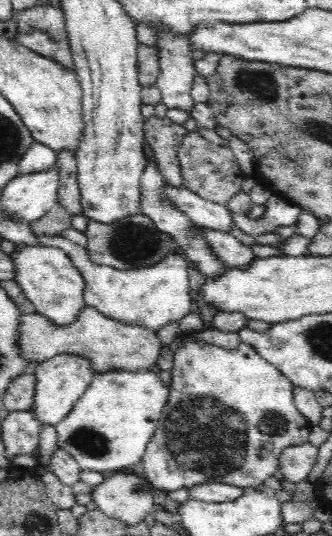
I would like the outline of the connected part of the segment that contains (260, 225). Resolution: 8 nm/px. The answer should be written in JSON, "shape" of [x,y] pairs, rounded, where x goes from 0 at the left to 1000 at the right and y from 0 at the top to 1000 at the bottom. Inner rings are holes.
{"shape":[[[828,360],[813,364],[798,384],[804,396],[795,407],[765,410],[693,394],[696,410],[729,433],[774,438],[822,433],[831,424],[889,422],[913,396],[904,384]]]}

